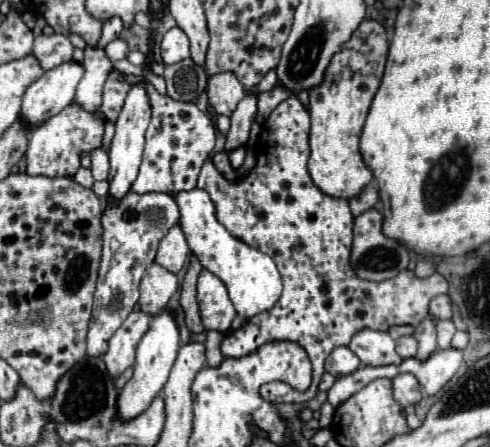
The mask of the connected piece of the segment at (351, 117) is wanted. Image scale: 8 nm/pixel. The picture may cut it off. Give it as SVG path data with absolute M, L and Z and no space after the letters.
M364 20L342 50L332 58L320 86L310 90L310 162L308 170L314 184L328 196L352 198L370 180L372 172L360 156L360 132L370 110L370 102L380 86L388 56L388 36L380 22Z

